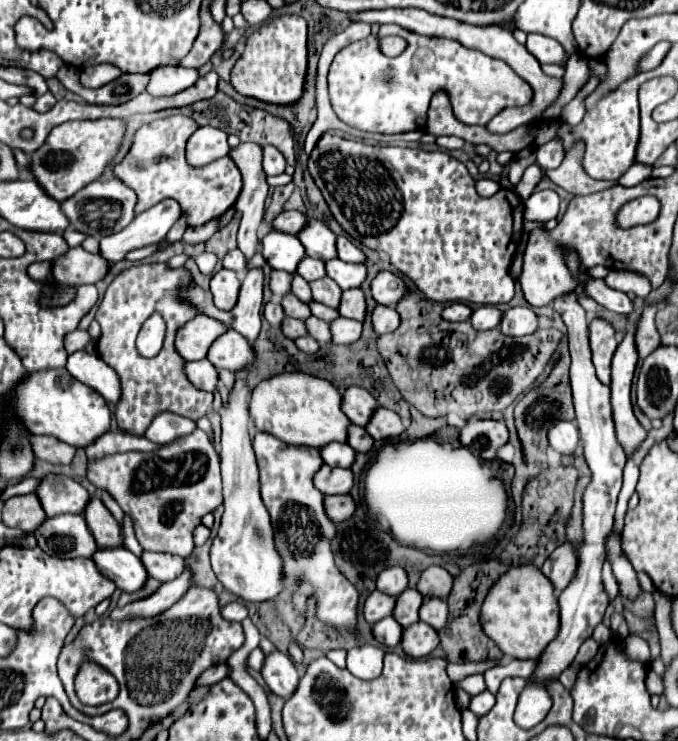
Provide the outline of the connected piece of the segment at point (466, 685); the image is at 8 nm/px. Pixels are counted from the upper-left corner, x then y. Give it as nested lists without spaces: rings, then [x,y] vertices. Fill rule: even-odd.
[[[474,674],[474,676],[468,676],[468,678],[464,678],[460,684],[458,684],[460,688],[464,688],[470,696],[476,696],[476,694],[480,694],[480,692],[484,692],[486,690],[486,684],[484,684],[484,678],[480,676],[480,674]]]

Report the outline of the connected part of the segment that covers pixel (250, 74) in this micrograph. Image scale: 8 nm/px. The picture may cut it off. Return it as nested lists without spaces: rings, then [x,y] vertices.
[[[276,16],[248,36],[246,48],[230,72],[230,84],[242,96],[274,106],[292,106],[304,94],[308,66],[308,30],[302,16]]]

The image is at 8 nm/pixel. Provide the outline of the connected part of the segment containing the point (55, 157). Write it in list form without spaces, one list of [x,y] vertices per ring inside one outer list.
[[[118,118],[104,120],[84,120],[84,122],[64,122],[56,126],[44,146],[30,156],[30,172],[40,188],[58,202],[64,202],[88,182],[96,180],[108,162],[116,156],[120,140],[124,136],[124,124]]]

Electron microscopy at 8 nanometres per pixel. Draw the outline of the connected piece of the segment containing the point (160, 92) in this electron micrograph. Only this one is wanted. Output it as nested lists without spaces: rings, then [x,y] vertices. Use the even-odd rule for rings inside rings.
[[[156,68],[150,72],[150,84],[146,88],[148,94],[160,96],[174,96],[186,88],[190,88],[198,80],[198,72],[194,68]]]

